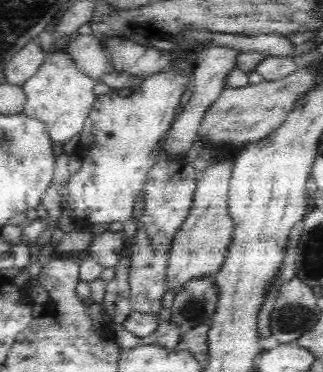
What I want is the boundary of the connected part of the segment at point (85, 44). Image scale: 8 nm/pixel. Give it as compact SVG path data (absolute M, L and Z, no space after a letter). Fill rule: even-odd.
M94 34L79 35L74 42L68 45L67 54L82 73L98 80L100 76L104 76L108 72L108 68L106 68L108 58L102 52L103 44L94 37Z

